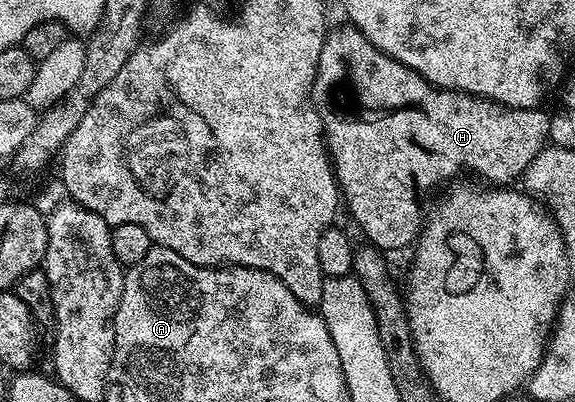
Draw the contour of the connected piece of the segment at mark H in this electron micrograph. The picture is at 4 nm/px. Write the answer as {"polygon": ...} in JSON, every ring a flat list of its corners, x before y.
{"polygon":[[344,25,344,27,335,27,332,26,330,30,328,30,327,34,323,36,323,44,321,45,321,57,317,61,317,65,315,66,315,84,311,86,311,102,315,104,315,108,317,109,317,113,321,117,321,125,323,126,323,138,327,145,327,153,331,161,331,169,335,172,335,182,338,183,339,189,342,195,342,198,345,200,345,211,348,211,349,214,355,218,355,223,357,226,363,230,363,235,368,244,372,247,378,247,380,251,384,253,390,253,390,251,399,251,402,247,410,248,412,244,418,240,419,232,423,229,423,224,425,222,425,207,423,211,423,198,426,197,427,194,430,193,434,187,439,187,443,182,446,181,450,175,459,175,462,171,472,171,475,175,480,175,482,182,487,185,511,185,511,183,520,178,523,172,526,171,527,166,533,161,533,157,537,157,537,153,542,151,545,144,548,142,548,135,550,133,550,121,551,115,548,112,543,112,543,109,536,109,534,107,506,107,505,105,501,105,500,103,494,103,491,99,486,99,485,97,481,97,480,95,470,95,469,93,465,93,464,91,444,91,440,88,434,87,432,83,429,81,425,81,419,74,417,74,413,69,409,69,405,65,401,65,401,61,397,61,393,57,389,57,385,53,381,53,381,49,377,49,370,41,365,37,365,33,361,33,356,29,356,27,350,25]]}

